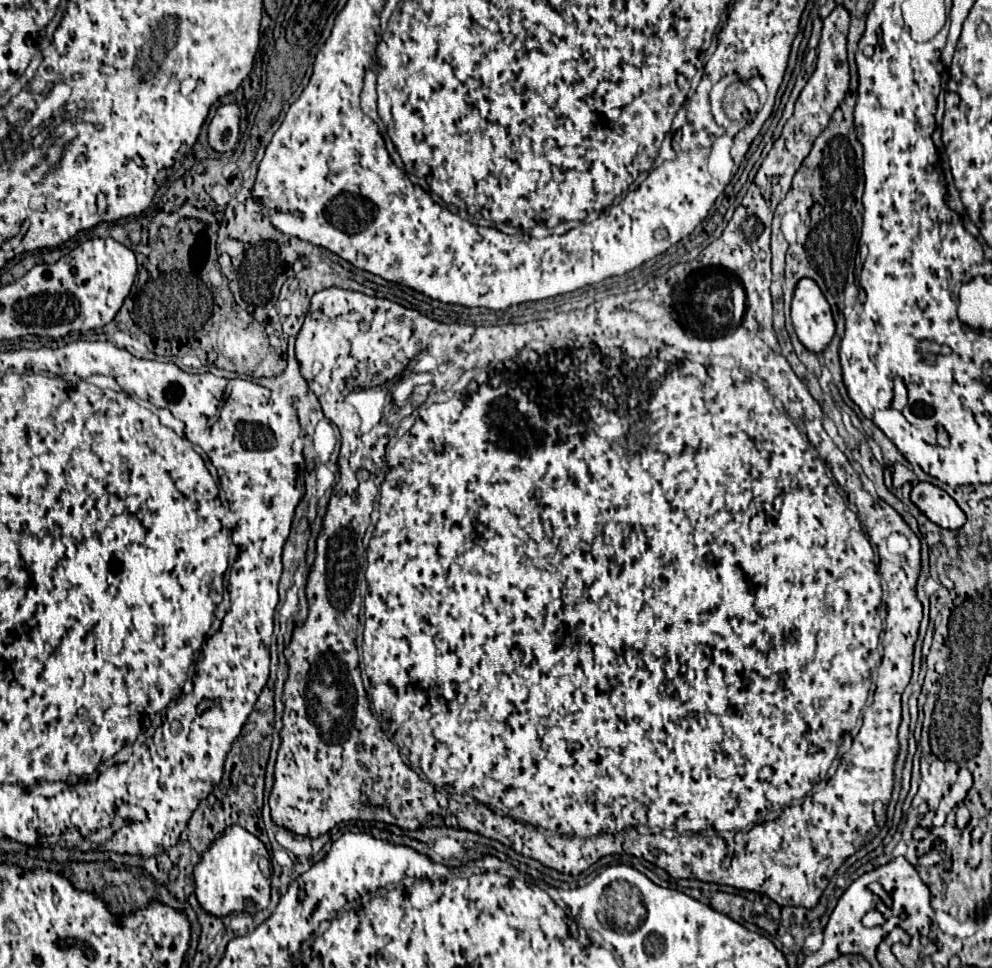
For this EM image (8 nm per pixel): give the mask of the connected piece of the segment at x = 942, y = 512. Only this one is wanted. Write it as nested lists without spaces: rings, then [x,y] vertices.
[[[919,482],[911,490],[911,502],[937,526],[947,530],[959,530],[965,524],[965,514],[957,502],[941,488]]]

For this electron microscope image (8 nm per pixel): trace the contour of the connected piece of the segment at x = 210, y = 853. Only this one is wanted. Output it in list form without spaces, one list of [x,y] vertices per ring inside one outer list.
[[[241,826],[227,828],[225,836],[213,842],[195,868],[195,896],[201,908],[217,918],[233,912],[255,914],[265,910],[269,904],[269,880],[259,870],[259,858],[263,854],[267,854],[267,850],[257,836],[249,834]]]

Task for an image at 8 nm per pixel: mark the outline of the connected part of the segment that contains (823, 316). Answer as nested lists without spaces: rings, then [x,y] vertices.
[[[801,278],[791,302],[791,320],[799,340],[813,352],[821,352],[835,334],[831,308],[811,278]]]

